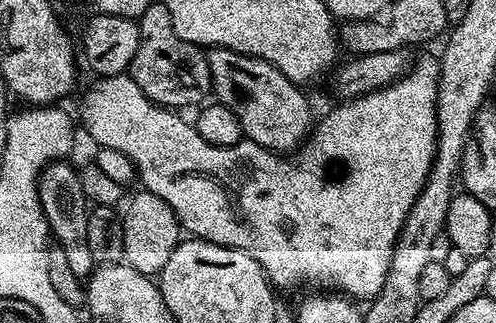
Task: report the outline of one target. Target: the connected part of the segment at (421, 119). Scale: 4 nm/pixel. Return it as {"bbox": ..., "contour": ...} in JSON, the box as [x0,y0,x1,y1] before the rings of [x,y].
{"bbox":[78,58,440,301],"contour":[[[435,58],[420,59],[417,61],[417,63],[415,60],[415,62],[408,67],[407,71],[405,71],[405,73],[400,76],[395,83],[391,83],[386,87],[378,88],[377,91],[372,91],[366,95],[357,95],[355,98],[349,98],[347,101],[337,102],[337,107],[334,108],[329,115],[324,115],[321,117],[321,119],[319,116],[318,122],[315,124],[315,126],[313,126],[306,142],[299,148],[298,156],[300,155],[300,163],[295,163],[295,161],[292,160],[292,157],[285,157],[283,154],[274,151],[268,151],[262,145],[258,145],[257,143],[241,141],[234,144],[232,147],[215,147],[206,141],[202,141],[202,137],[196,132],[195,126],[193,126],[189,120],[187,123],[187,121],[180,116],[183,114],[177,113],[175,110],[162,107],[158,103],[151,103],[151,101],[149,101],[149,99],[146,97],[146,93],[142,93],[142,89],[138,89],[138,85],[134,85],[131,74],[125,73],[123,75],[106,75],[97,78],[95,82],[96,84],[94,84],[93,87],[85,93],[84,100],[82,100],[80,103],[80,119],[78,115],[78,123],[82,128],[82,131],[82,126],[84,126],[85,133],[88,134],[94,142],[96,142],[95,146],[97,148],[104,147],[106,149],[114,149],[120,153],[124,153],[135,167],[135,174],[138,176],[139,181],[141,179],[141,181],[144,182],[141,183],[143,190],[154,193],[158,197],[162,197],[162,201],[166,201],[166,205],[170,205],[170,209],[174,209],[177,221],[180,222],[181,228],[183,228],[183,230],[187,232],[189,236],[197,239],[205,239],[207,243],[217,243],[223,247],[233,247],[242,253],[246,253],[250,257],[254,257],[254,261],[258,261],[258,265],[262,265],[262,269],[266,273],[269,283],[272,284],[273,288],[279,289],[281,292],[283,292],[282,290],[292,291],[295,289],[295,287],[302,286],[303,283],[313,283],[313,285],[316,286],[316,289],[331,289],[333,292],[343,293],[345,296],[347,296],[347,298],[353,301],[361,301],[360,299],[371,301],[375,299],[376,294],[380,292],[382,285],[386,281],[386,273],[390,269],[390,257],[394,257],[394,245],[398,241],[398,233],[402,229],[402,225],[406,221],[406,217],[410,213],[410,209],[414,205],[414,201],[418,201],[418,193],[422,193],[422,189],[428,180],[428,175],[430,172],[432,172],[432,163],[436,160],[436,88],[440,84],[440,65]]]}

